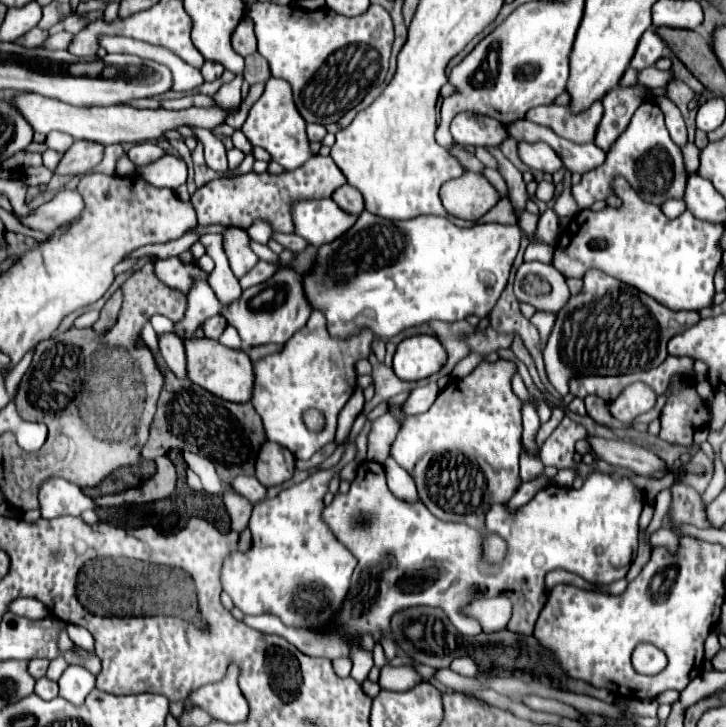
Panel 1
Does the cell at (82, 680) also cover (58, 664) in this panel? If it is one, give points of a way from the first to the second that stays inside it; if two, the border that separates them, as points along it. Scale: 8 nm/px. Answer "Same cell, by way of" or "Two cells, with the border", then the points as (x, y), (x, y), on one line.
Two cells, with the border (58, 682), (58, 680), (60, 679), (63, 672), (66, 670), (66, 667), (69, 664)

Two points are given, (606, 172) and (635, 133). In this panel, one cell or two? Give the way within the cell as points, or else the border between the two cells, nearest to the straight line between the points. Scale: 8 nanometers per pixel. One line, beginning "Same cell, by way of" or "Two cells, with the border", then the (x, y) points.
Same cell, by way of (618, 152)

